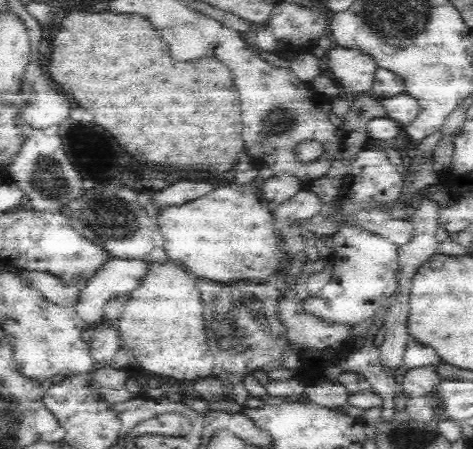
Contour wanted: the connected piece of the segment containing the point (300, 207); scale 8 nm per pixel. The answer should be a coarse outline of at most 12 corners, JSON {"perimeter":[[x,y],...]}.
{"perimeter":[[313,191],[273,205],[274,220],[306,220],[321,210]]}

